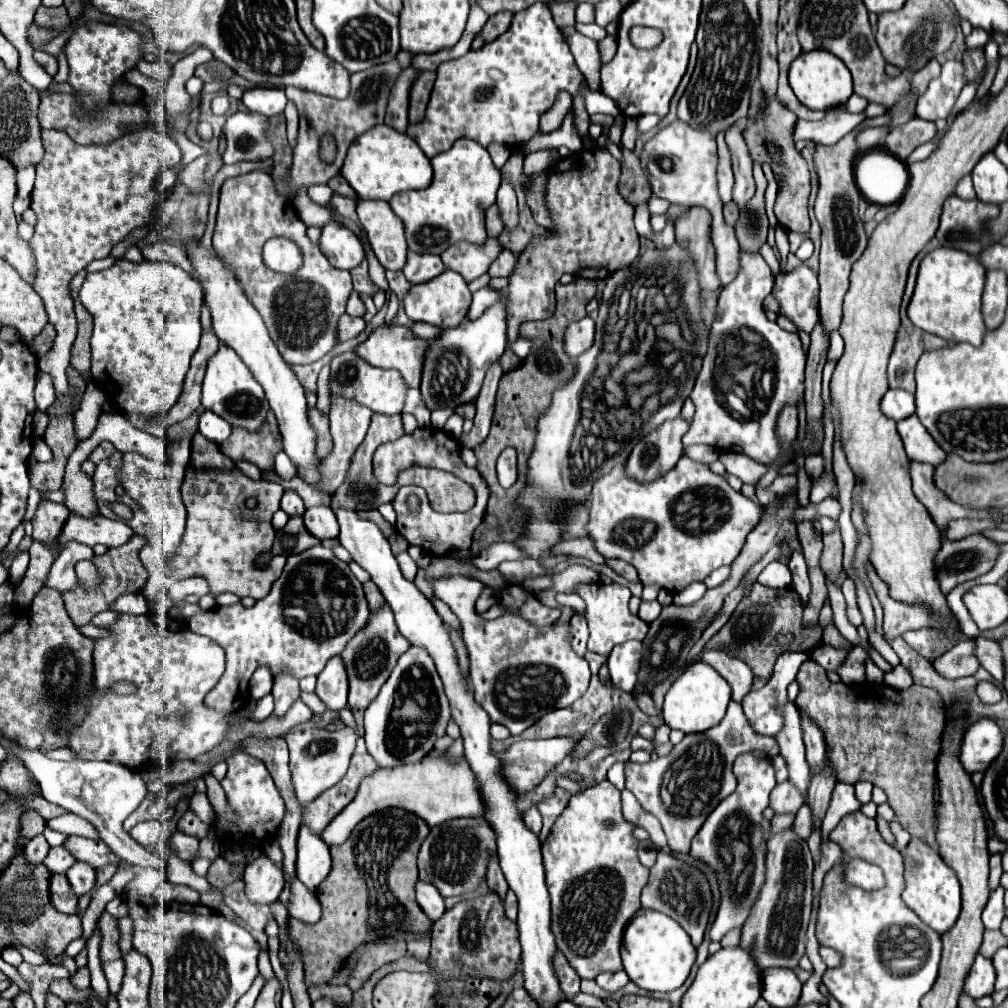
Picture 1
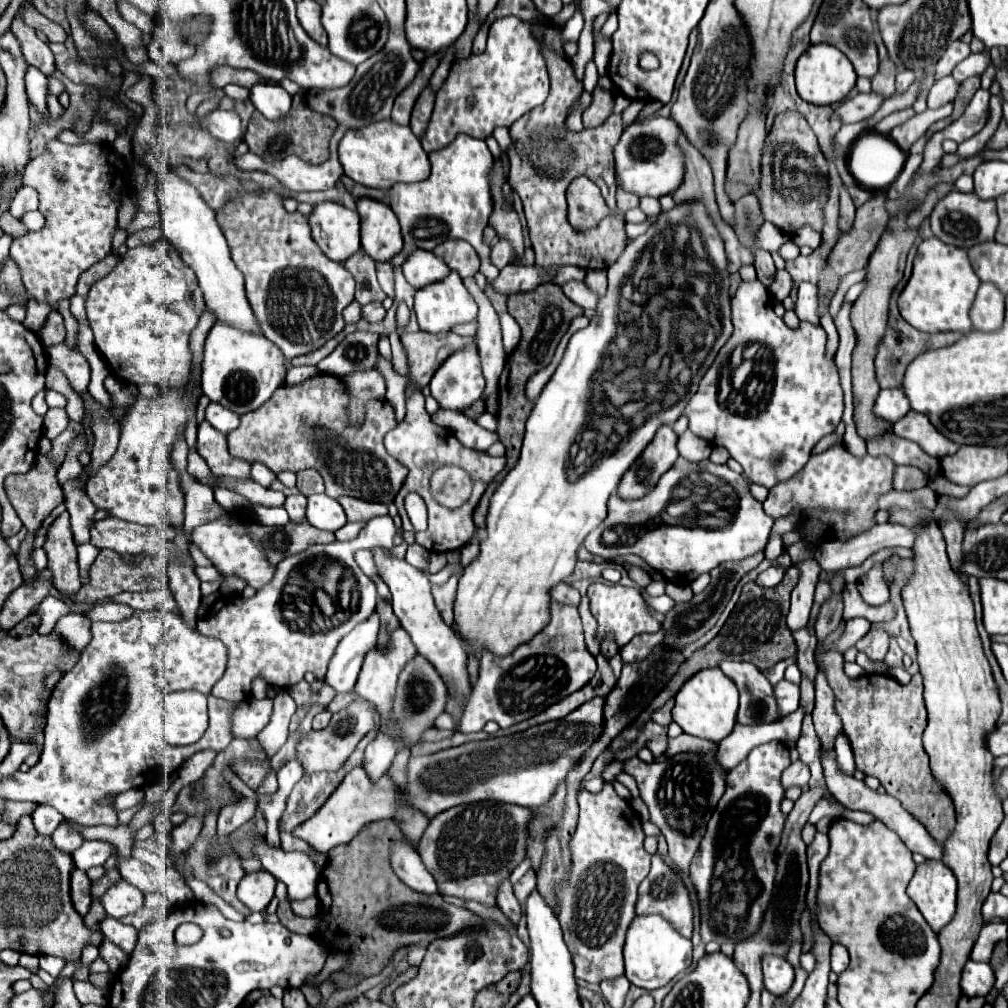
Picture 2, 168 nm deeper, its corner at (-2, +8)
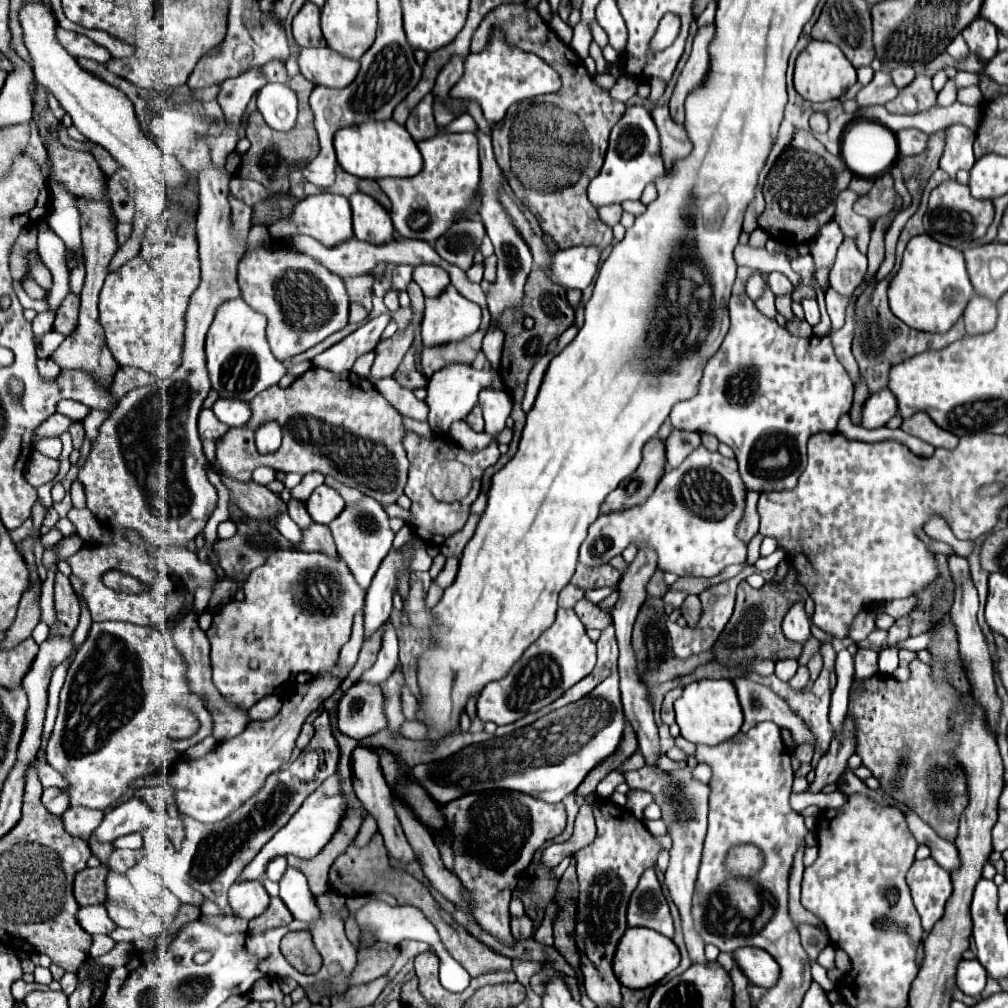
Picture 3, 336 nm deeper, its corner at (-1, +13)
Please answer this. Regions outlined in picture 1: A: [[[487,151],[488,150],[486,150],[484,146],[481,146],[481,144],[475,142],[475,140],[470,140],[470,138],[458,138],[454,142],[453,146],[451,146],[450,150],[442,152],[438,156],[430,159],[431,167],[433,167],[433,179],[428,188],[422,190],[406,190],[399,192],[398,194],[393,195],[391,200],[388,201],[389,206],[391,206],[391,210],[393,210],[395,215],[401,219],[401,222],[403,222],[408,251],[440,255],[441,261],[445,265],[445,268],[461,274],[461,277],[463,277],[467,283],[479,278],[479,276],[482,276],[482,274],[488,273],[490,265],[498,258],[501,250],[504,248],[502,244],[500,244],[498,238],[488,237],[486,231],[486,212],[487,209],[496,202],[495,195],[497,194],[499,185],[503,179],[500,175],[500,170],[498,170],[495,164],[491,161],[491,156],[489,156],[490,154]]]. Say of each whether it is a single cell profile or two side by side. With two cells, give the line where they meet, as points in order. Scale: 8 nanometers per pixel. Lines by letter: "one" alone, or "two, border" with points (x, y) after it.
A: two, border (487, 236), (486, 240), (481, 244), (459, 240), (447, 247), (440, 255)

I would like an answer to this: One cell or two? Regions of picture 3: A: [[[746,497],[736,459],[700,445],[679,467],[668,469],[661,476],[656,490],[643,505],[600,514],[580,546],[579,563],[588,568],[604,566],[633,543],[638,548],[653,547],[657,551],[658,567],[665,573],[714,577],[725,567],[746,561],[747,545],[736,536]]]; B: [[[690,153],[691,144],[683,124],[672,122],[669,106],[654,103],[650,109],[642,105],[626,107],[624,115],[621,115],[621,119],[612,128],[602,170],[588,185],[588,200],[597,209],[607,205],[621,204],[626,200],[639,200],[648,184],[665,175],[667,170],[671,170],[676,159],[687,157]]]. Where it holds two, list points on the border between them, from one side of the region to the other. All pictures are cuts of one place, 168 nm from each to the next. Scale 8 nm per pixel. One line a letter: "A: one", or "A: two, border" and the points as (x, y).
A: one
B: two, border (649, 109), (648, 112), (658, 133), (658, 154), (666, 170)

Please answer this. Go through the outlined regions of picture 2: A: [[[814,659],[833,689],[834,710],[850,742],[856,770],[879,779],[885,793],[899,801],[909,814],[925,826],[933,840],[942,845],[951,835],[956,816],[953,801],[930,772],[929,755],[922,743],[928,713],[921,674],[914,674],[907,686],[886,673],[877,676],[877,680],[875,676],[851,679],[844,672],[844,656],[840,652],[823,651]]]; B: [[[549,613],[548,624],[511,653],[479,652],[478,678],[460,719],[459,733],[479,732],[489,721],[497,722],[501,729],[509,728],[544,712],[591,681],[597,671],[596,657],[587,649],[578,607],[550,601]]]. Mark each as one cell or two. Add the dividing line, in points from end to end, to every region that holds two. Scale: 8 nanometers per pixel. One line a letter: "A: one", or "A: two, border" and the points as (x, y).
A: one
B: one

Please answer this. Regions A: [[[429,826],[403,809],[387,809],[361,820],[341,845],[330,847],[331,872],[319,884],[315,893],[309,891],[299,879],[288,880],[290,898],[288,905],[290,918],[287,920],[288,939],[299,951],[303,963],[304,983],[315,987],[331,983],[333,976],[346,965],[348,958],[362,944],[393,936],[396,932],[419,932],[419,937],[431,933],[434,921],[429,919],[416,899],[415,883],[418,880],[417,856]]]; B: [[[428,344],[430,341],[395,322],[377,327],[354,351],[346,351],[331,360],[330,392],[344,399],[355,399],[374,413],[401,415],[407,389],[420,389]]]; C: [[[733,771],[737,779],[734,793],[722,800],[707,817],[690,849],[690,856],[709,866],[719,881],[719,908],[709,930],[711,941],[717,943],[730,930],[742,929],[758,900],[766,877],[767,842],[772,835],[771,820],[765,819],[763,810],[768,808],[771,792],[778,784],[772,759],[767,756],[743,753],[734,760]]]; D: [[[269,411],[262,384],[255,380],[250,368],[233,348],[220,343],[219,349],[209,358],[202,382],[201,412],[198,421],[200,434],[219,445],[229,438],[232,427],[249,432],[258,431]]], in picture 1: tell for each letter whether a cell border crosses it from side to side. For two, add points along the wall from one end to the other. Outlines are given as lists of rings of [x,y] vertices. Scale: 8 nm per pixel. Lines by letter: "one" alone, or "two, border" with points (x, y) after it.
A: two, border (313, 893), (321, 907), (319, 919), (315, 922), (301, 922), (296, 918), (290, 918)
B: two, border (354, 352), (372, 365), (394, 369), (409, 386)
C: one
D: two, border (201, 410), (213, 411), (232, 426)

